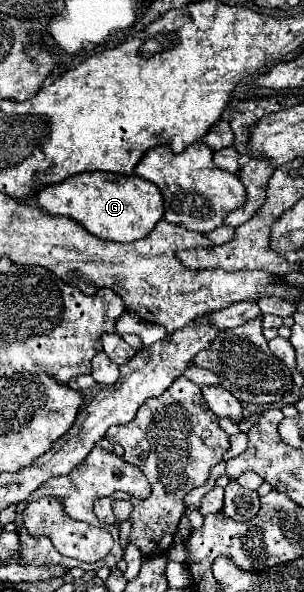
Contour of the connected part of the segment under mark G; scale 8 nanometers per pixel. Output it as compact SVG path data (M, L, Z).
M83 172L61 184L47 186L35 196L39 206L49 214L63 214L83 224L91 234L103 240L135 242L145 238L163 218L161 190L139 176L119 176L111 172Z

